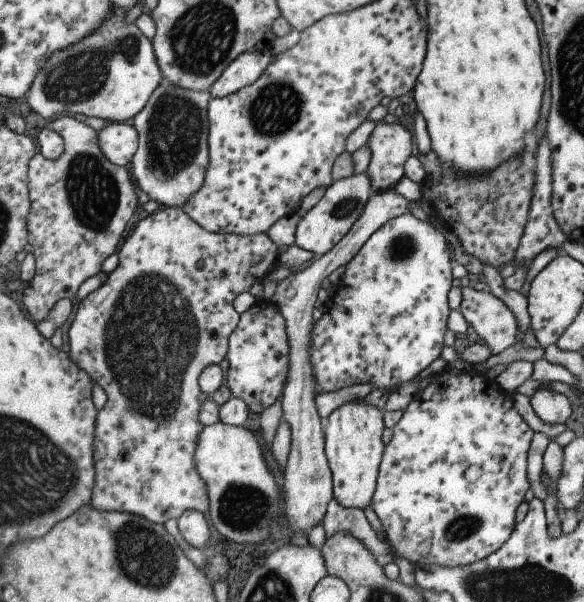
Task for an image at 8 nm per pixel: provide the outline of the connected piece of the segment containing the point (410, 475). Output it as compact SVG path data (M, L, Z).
M442 371L432 376L430 384L419 391L403 409L399 422L392 427L391 440L384 446L381 461L378 465L375 491L371 494L371 510L378 518L382 531L385 532L387 544L392 554L409 561L413 566L423 564L435 564L435 566L467 566L471 562L477 562L491 552L495 552L513 531L515 525L515 512L521 502L524 502L527 484L525 476L525 464L527 450L534 432L523 422L519 414L512 406L512 396L503 394L495 379L488 379L483 374L469 372L465 374L450 374Z

